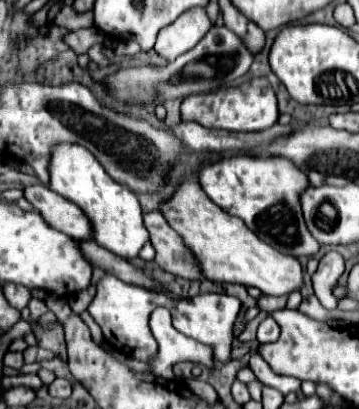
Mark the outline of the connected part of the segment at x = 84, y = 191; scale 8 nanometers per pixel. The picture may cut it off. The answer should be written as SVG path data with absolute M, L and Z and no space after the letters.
M61 142L53 146L49 160L49 174L51 174L49 188L53 188L63 198L75 202L81 210L85 210L85 214L89 216L95 228L93 240L99 246L105 246L117 256L129 260L139 254L143 244L149 240L149 232L143 224L141 204L129 188L121 186L119 182L109 178L109 174L105 174L105 168L97 162L93 154L89 154L87 148L69 142Z

